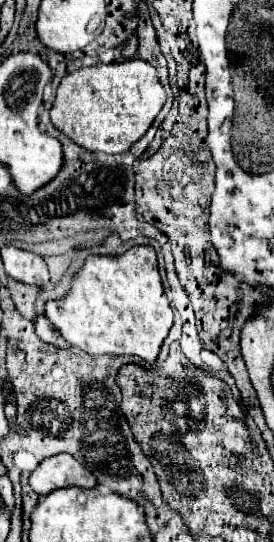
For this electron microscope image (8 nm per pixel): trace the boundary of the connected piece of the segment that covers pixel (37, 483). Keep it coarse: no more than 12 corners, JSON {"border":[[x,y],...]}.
{"border":[[68,453],[46,457],[30,473],[38,495],[92,489],[96,477]]}

